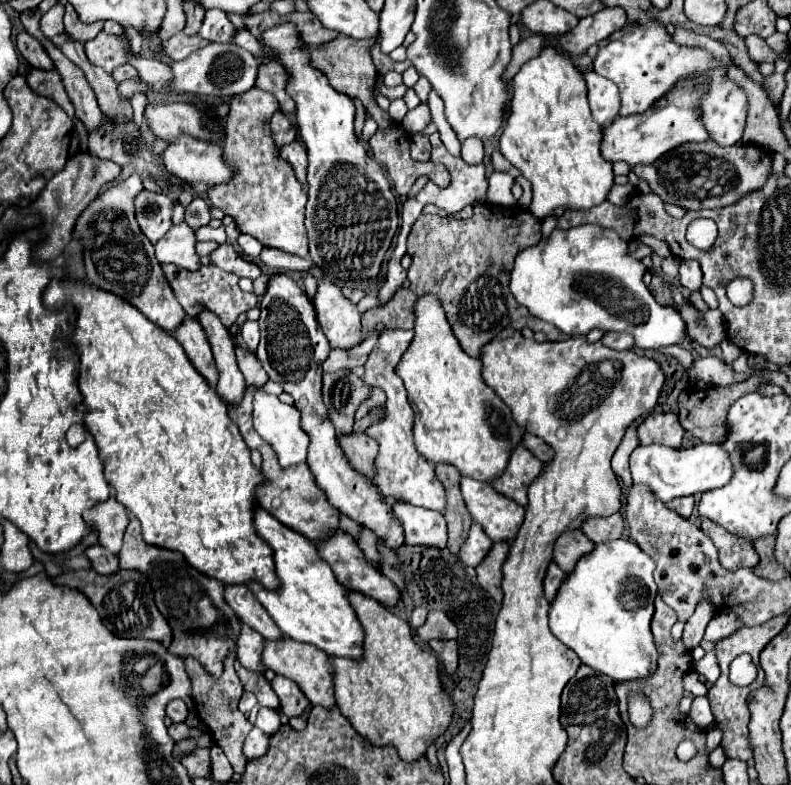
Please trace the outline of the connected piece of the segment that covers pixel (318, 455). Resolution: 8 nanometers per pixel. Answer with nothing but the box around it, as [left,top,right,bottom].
[256,274,404,548]

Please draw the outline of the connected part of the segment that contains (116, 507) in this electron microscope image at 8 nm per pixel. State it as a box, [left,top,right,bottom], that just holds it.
[86,496,128,554]

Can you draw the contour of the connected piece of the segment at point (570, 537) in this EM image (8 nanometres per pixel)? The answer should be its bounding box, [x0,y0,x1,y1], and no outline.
[554,530,592,570]

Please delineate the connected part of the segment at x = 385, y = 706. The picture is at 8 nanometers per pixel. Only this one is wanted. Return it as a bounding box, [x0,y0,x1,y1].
[328,590,452,760]

